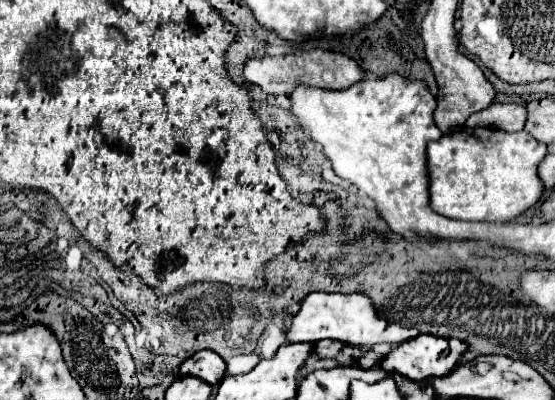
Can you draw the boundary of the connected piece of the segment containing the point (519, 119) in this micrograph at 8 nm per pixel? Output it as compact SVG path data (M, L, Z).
M495 103L479 113L473 113L465 125L467 127L497 127L497 129L505 129L505 131L521 131L525 125L525 105Z

